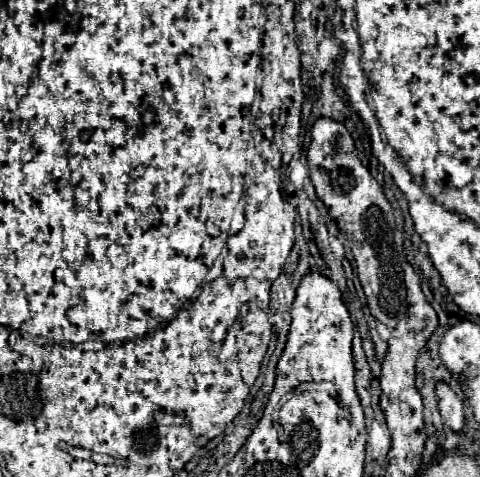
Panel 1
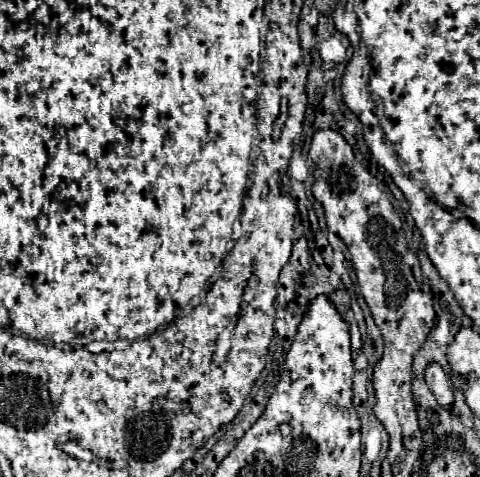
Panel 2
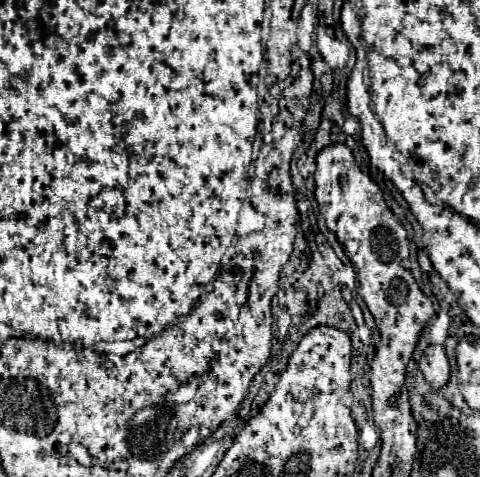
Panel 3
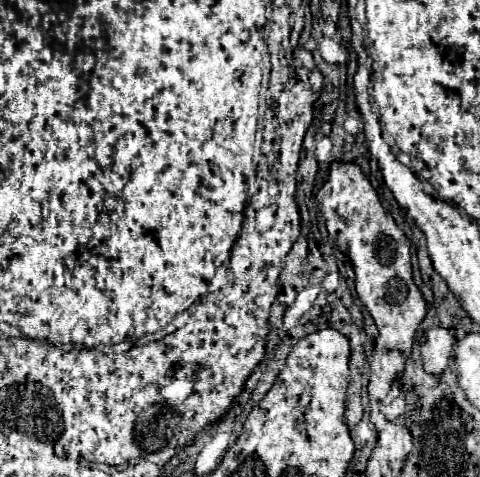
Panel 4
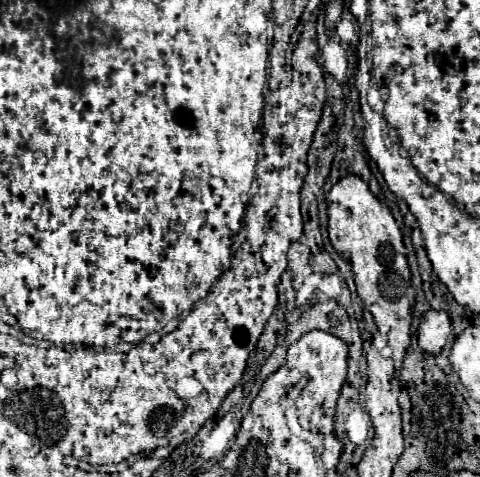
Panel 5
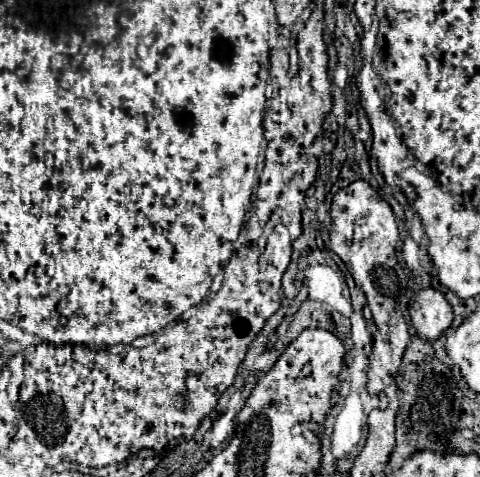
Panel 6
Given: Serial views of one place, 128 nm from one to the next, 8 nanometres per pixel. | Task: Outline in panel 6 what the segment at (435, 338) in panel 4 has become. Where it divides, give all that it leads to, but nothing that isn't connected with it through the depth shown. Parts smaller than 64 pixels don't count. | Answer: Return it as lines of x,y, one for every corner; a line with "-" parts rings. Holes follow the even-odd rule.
420,288
412,298
410,316
420,338
434,340
452,324
452,306
440,290

